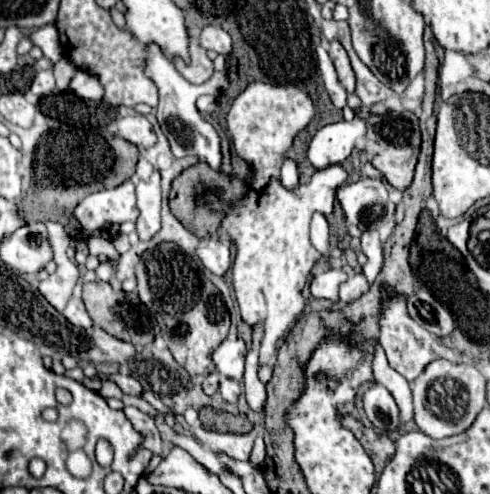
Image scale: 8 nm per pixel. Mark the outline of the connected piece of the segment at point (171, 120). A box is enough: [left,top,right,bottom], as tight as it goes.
[146,44,222,170]

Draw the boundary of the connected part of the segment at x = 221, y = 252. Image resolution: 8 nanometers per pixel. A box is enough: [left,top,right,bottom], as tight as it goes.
[196,236,232,276]

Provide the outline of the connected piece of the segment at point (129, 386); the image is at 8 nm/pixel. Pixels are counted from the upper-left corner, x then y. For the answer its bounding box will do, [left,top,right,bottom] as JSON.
[116,376,142,396]

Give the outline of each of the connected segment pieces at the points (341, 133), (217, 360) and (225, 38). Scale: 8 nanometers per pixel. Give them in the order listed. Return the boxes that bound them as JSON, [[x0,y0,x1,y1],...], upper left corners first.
[[308,118,366,170],[212,338,246,380],[200,26,232,54]]

